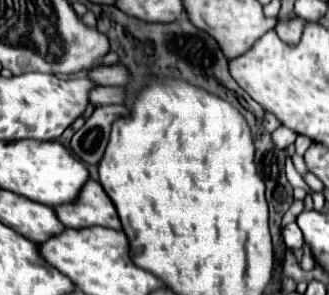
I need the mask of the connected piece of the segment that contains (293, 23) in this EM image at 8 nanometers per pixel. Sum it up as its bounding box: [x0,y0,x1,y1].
[274,16,308,44]

